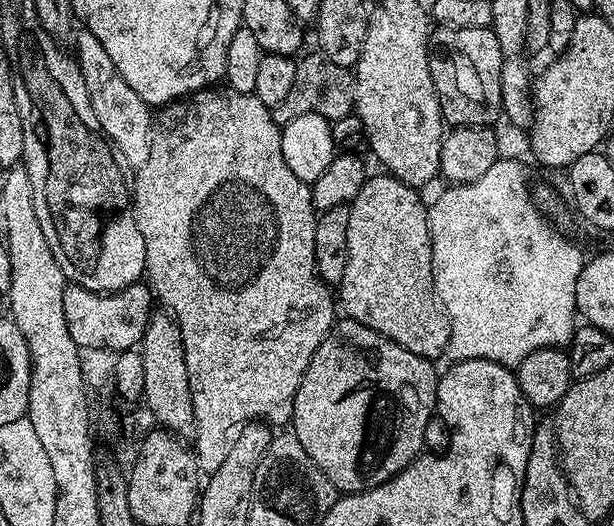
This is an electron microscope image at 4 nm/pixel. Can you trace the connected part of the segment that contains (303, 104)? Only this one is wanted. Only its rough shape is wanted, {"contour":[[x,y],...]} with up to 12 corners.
{"contour":[[322,52],[295,61],[293,88],[271,109],[275,124],[353,113],[351,69]]}

